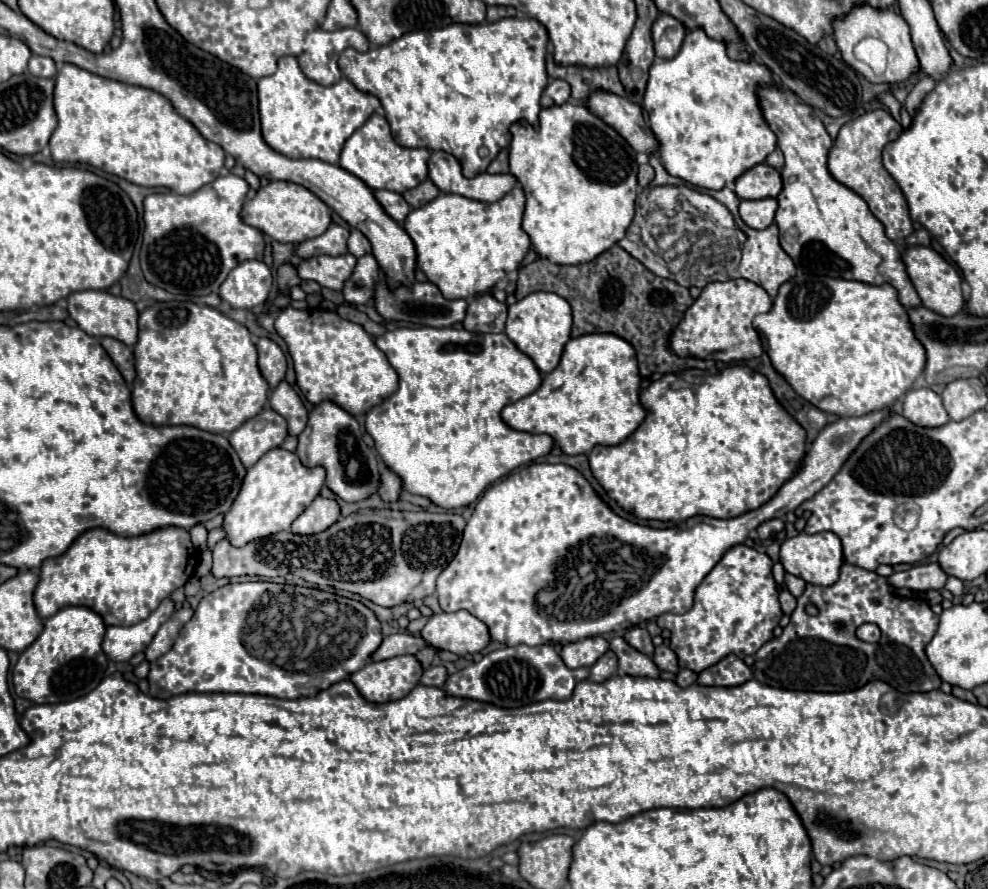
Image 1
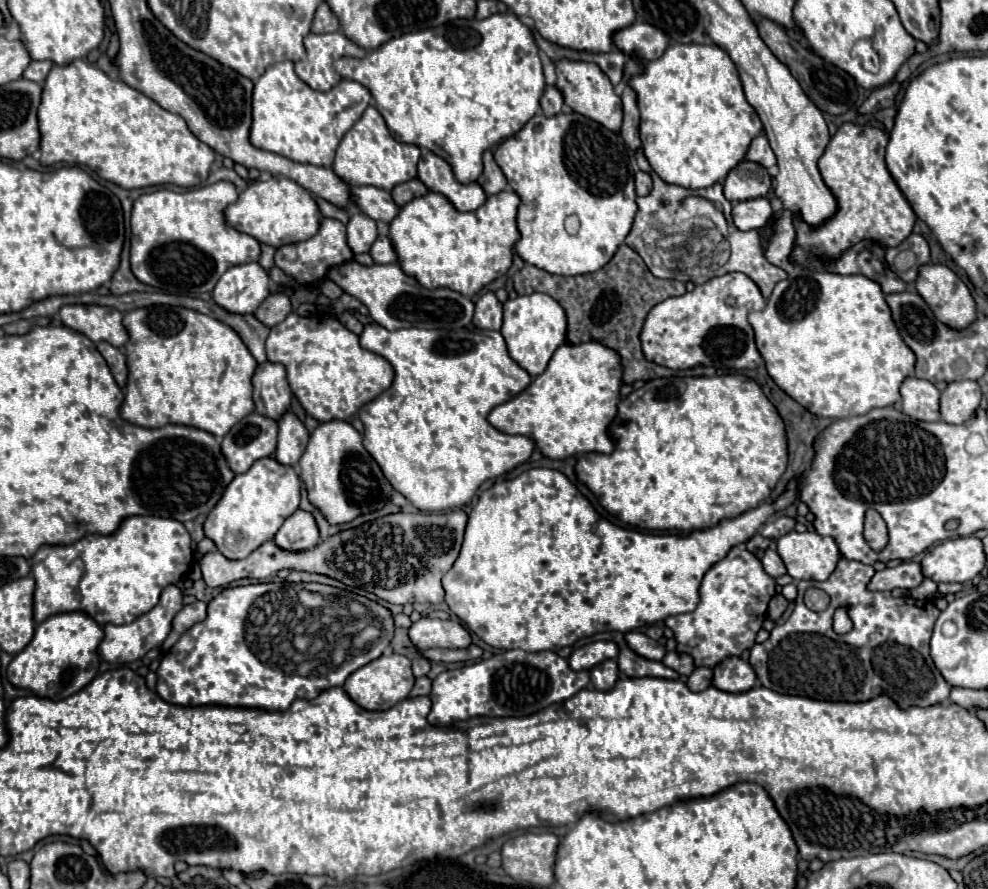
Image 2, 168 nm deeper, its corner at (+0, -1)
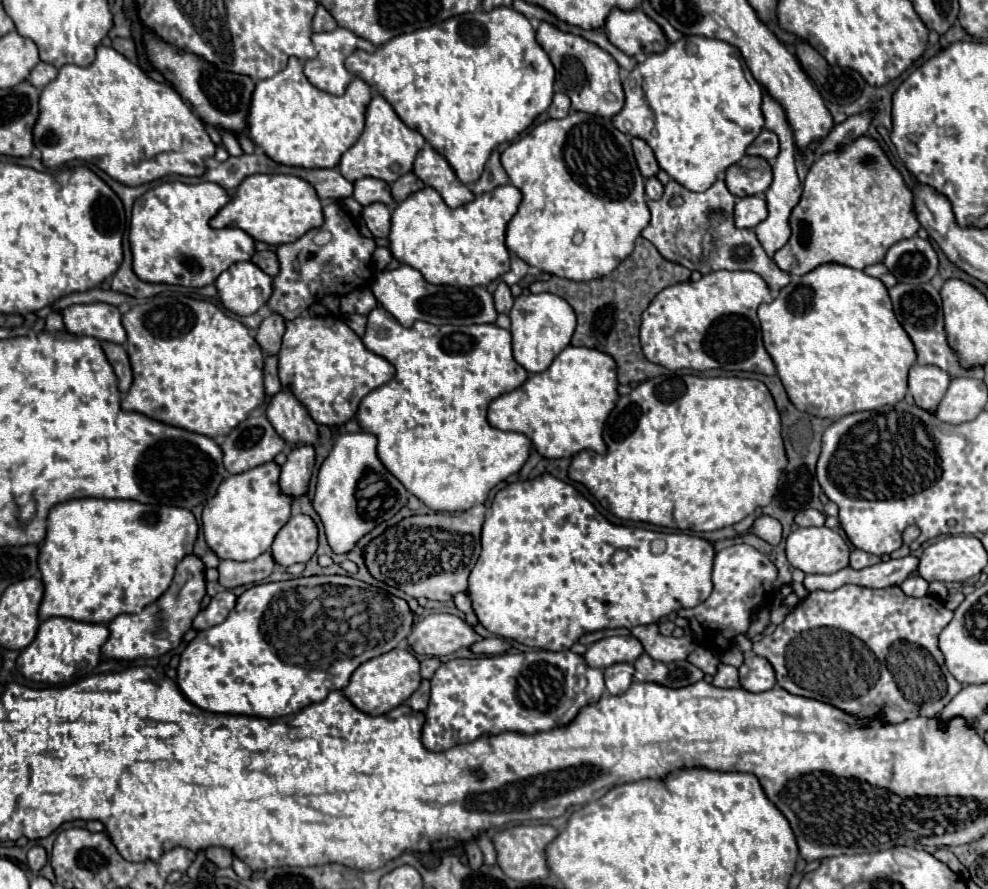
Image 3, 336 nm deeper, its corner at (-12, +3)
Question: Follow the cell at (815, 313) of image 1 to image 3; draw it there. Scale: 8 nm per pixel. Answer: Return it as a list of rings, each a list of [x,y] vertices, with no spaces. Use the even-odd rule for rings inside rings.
[[[838,263],[820,265],[786,285],[772,303],[760,305],[758,319],[764,347],[796,409],[822,419],[840,419],[848,413],[870,411],[904,399],[908,369],[916,363],[914,345],[898,325],[888,291],[876,277]]]

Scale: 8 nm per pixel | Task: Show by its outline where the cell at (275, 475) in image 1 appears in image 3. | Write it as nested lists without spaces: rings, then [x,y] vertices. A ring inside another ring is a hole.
[[[270,461],[250,471],[224,479],[202,511],[202,529],[206,545],[220,561],[252,561],[270,549],[276,533],[288,521],[292,499],[278,489],[280,467]]]

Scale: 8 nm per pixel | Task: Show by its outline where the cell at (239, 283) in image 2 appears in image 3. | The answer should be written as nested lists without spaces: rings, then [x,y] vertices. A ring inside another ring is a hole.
[[[234,263],[216,279],[220,301],[236,315],[256,313],[272,295],[272,277],[254,263]]]

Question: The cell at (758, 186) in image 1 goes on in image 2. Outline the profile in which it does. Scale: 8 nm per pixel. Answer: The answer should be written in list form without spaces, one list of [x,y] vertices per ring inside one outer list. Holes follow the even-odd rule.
[[[740,161],[724,179],[724,195],[730,201],[746,201],[766,197],[772,189],[772,177],[766,167],[754,161]]]

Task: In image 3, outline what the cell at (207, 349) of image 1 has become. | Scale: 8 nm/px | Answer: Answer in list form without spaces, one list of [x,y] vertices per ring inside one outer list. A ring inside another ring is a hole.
[[[156,295],[122,315],[122,325],[126,329],[126,351],[132,367],[132,387],[122,399],[120,407],[124,411],[142,413],[164,425],[180,427],[206,437],[226,437],[246,415],[262,405],[264,401],[264,353],[256,339],[240,321],[222,313],[210,301],[192,297],[164,297]]]

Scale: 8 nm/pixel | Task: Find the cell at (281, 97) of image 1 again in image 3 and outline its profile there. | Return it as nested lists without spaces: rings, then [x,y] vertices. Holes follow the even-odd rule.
[[[290,57],[286,69],[256,83],[246,115],[248,137],[276,163],[304,169],[332,169],[342,153],[360,137],[370,97],[372,89],[362,79],[354,79],[340,97],[320,91],[306,79],[302,61]]]

